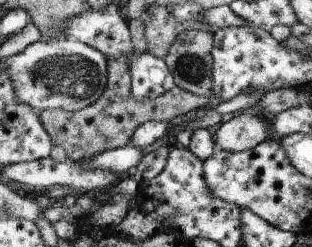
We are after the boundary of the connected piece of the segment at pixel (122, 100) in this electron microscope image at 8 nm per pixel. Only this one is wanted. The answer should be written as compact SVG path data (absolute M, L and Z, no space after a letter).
M130 58L107 59L108 80L106 88L95 103L76 112L53 108L46 109L39 114L52 142L63 146L73 160L90 158L107 150L124 148L130 143L130 137L135 128L138 128L143 122L151 120L169 122L173 117L179 117L183 113L203 109L209 101L211 104L211 96L198 96L177 86L173 86L159 97L138 102L130 92L132 82L128 69Z

